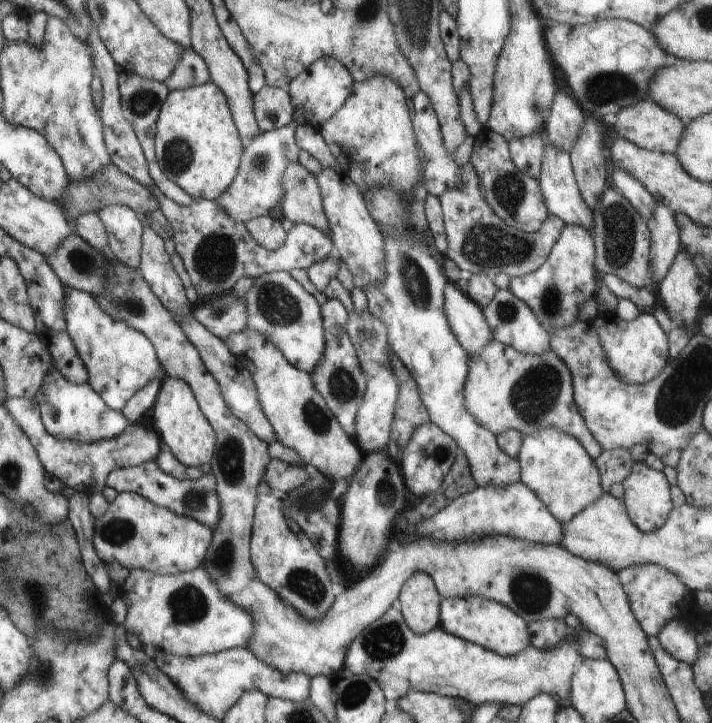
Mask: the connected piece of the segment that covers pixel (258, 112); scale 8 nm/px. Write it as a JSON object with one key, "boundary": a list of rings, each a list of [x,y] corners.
{"boundary":[[[265,86],[253,96],[253,100],[255,100],[255,104],[253,104],[255,120],[257,120],[261,134],[287,126],[295,116],[291,96],[285,88]]]}

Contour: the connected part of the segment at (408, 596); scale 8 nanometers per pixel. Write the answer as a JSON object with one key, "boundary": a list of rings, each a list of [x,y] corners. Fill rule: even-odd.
{"boundary":[[[413,574],[399,594],[403,620],[415,634],[425,636],[441,624],[443,600],[429,574]]]}

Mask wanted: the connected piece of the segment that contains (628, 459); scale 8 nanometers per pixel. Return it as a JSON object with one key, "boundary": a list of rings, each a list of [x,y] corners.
{"boundary":[[[613,448],[613,450],[603,450],[599,458],[595,458],[595,464],[601,472],[601,486],[607,494],[615,482],[623,482],[633,472],[633,466],[637,462],[633,460],[629,450]]]}

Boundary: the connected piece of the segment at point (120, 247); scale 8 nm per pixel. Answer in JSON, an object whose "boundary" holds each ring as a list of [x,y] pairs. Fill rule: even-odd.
{"boundary":[[[111,206],[101,212],[101,218],[109,230],[111,244],[117,254],[131,268],[139,268],[141,264],[141,238],[143,238],[143,218],[129,206]]]}

